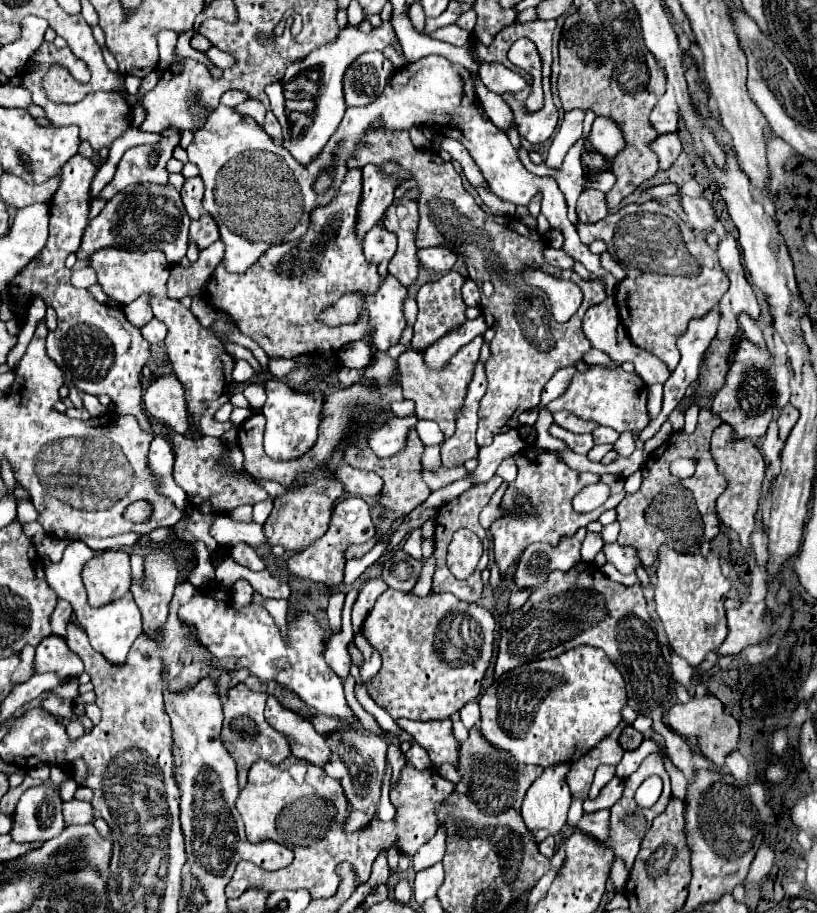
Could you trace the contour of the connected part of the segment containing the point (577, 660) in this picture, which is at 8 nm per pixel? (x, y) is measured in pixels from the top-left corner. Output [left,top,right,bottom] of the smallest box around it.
[478,645,626,767]

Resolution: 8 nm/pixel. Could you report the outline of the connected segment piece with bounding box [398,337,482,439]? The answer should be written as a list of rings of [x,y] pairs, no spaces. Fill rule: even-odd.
[[[474,337],[468,345],[458,349],[458,353],[446,363],[444,369],[428,369],[424,363],[424,351],[410,349],[398,357],[404,399],[414,401],[416,415],[420,419],[436,421],[446,439],[452,437],[452,433],[454,433],[454,417],[456,417],[456,411],[462,407],[462,401],[466,397],[466,387],[472,379],[480,347],[482,347],[482,337]]]

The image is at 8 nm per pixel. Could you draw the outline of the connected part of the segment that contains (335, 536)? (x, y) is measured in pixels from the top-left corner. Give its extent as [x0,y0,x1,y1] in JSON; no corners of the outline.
[288,497,376,587]

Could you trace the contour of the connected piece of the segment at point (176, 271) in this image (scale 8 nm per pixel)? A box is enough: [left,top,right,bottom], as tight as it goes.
[168,239,224,299]

